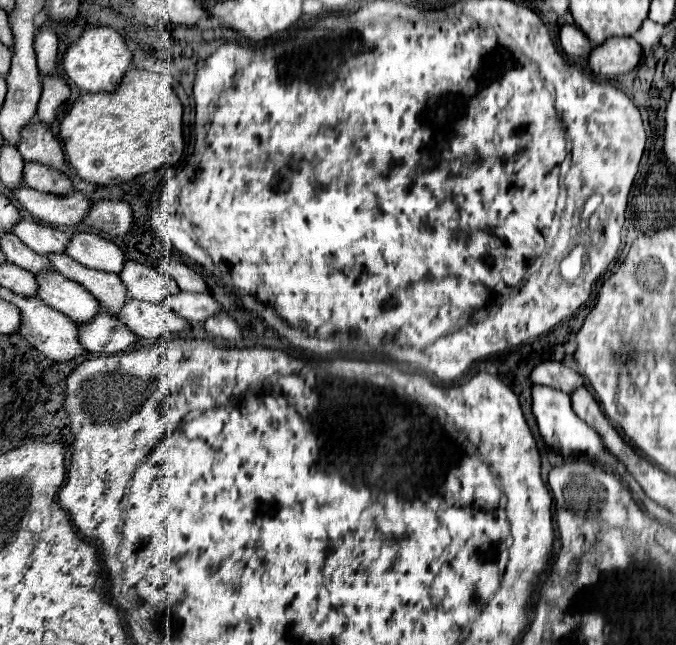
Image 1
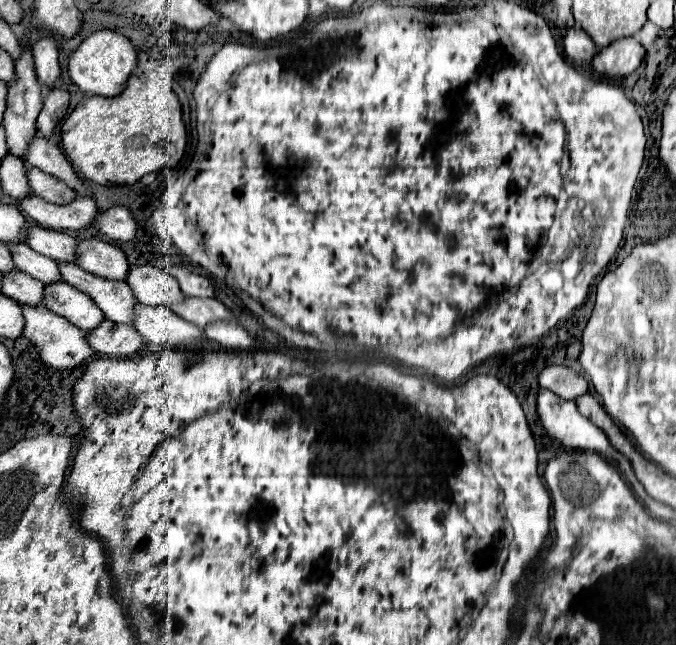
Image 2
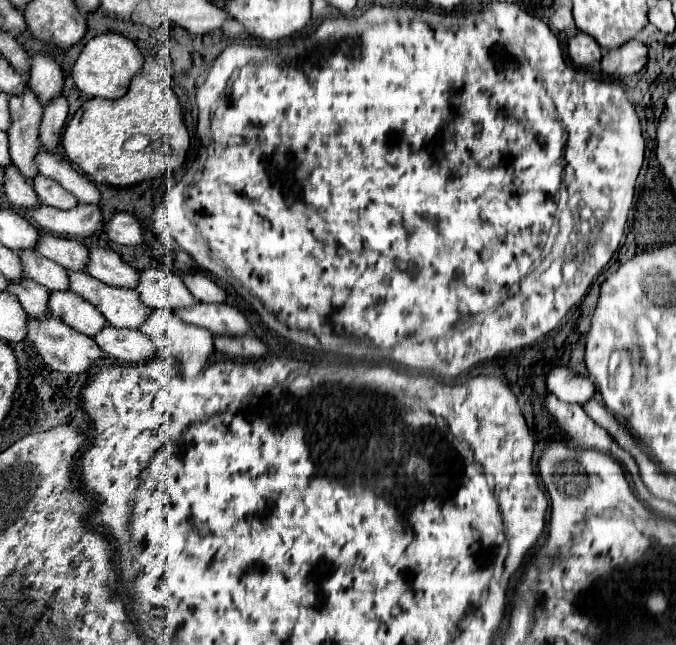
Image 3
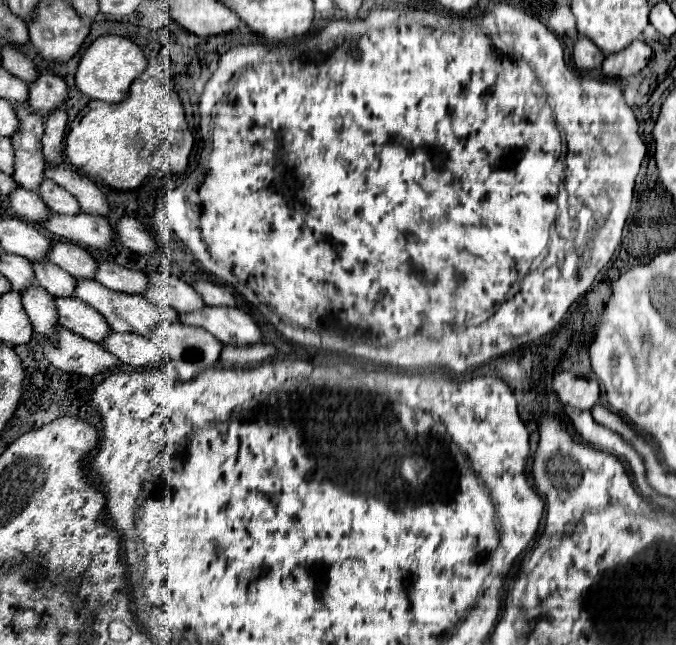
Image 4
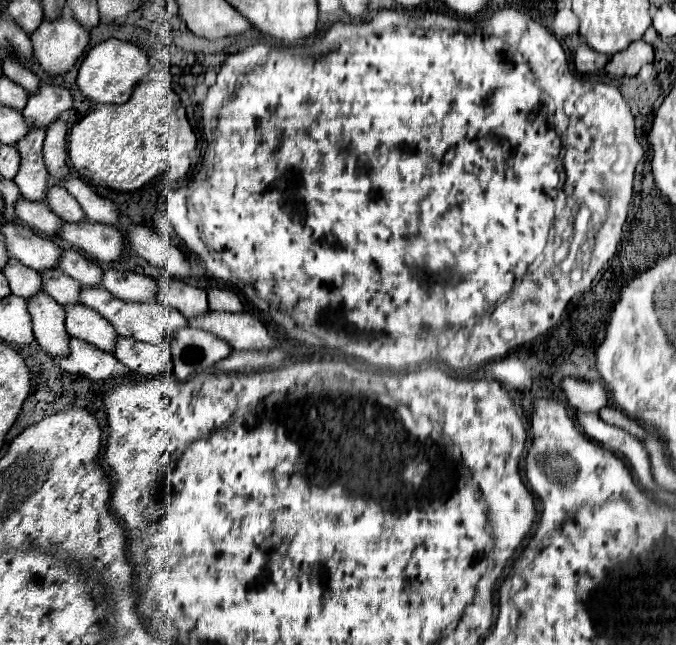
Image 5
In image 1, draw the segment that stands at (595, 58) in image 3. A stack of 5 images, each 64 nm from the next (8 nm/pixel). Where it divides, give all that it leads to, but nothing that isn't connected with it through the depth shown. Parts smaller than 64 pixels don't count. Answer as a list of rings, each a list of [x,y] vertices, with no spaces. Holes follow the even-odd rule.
[[[564,24],[560,28],[560,44],[568,56],[580,56],[580,58],[588,58],[594,48],[586,38],[586,34],[572,24]]]

